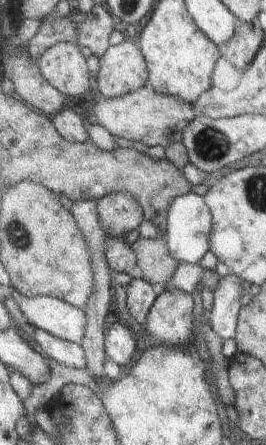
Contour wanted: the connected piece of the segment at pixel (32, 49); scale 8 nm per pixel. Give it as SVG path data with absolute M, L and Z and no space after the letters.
M69 16L43 22L27 49L35 60L39 60L47 50L59 43L79 43L78 24L71 22Z

